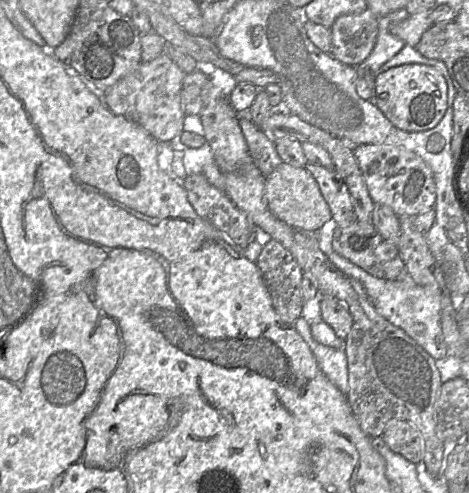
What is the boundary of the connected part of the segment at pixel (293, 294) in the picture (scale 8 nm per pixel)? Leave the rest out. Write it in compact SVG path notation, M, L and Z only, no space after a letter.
M272 239L262 249L256 265L281 321L293 325L301 316L303 271L289 249Z

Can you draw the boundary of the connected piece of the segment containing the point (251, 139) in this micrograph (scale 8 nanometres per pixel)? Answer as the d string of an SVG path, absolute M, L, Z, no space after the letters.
M240 114L240 128L249 148L249 153L263 176L269 176L283 163L270 139L246 114Z

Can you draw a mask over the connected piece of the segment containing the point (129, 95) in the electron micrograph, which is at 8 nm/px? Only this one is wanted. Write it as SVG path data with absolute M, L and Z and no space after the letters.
M163 53L150 62L139 65L124 78L104 91L107 108L116 115L131 120L159 142L170 141L183 132L185 112L181 102L181 90L186 74Z

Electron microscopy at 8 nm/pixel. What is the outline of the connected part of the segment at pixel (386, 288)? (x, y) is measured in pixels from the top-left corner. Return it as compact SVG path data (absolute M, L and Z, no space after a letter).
M331 219L322 228L315 231L318 236L320 250L329 258L332 264L347 277L359 281L377 313L393 325L401 328L432 358L439 360L447 356L447 345L441 328L441 294L438 285L418 285L409 274L401 275L394 280L381 279L369 274L333 251L332 240L336 227L337 224Z

